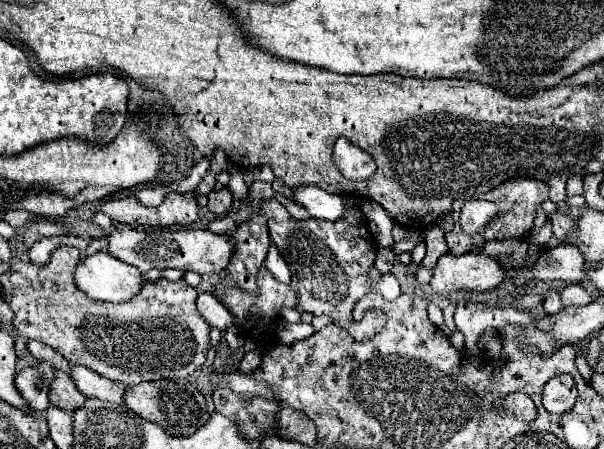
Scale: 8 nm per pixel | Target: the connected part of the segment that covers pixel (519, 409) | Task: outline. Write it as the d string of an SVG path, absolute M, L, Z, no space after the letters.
M522 392L507 395L499 406L508 410L512 416L524 420L524 422L532 422L536 418L534 402L527 394Z

